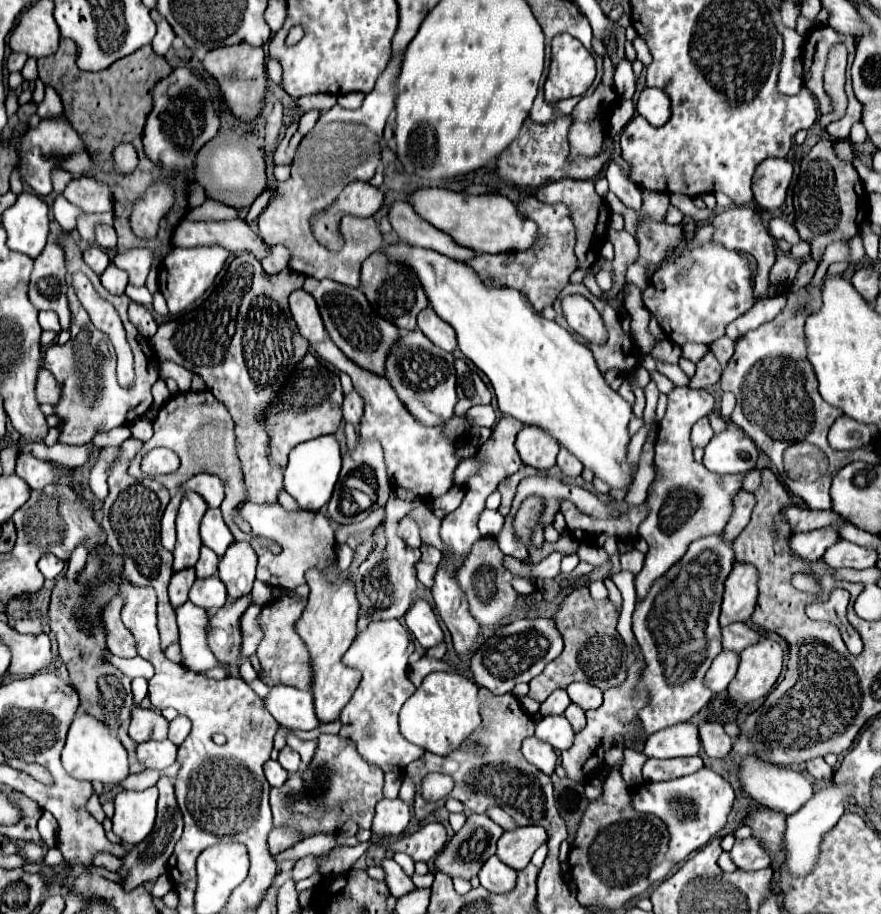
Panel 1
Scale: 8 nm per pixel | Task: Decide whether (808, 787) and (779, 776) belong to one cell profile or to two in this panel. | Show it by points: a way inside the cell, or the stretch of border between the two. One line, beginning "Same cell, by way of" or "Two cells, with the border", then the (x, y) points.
Same cell, by way of (794, 783)

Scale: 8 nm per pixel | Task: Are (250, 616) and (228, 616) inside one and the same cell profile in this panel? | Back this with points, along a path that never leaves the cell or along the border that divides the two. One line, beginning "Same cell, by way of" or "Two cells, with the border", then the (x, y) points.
Two cells, with the border (242, 660), (239, 657), (242, 643), (239, 619), (247, 610), (247, 607), (253, 604)

